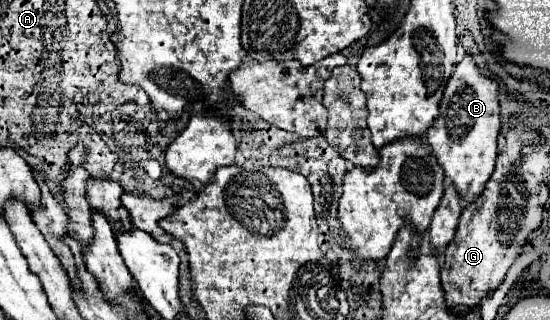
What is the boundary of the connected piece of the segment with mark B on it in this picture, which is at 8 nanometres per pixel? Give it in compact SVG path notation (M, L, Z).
M464 55L462 63L456 65L442 103L436 125L428 131L426 141L434 151L436 161L444 169L444 177L450 179L456 193L464 203L472 203L490 179L498 155L498 133L500 133L500 107L498 107L498 83L490 77L480 75L474 59Z

